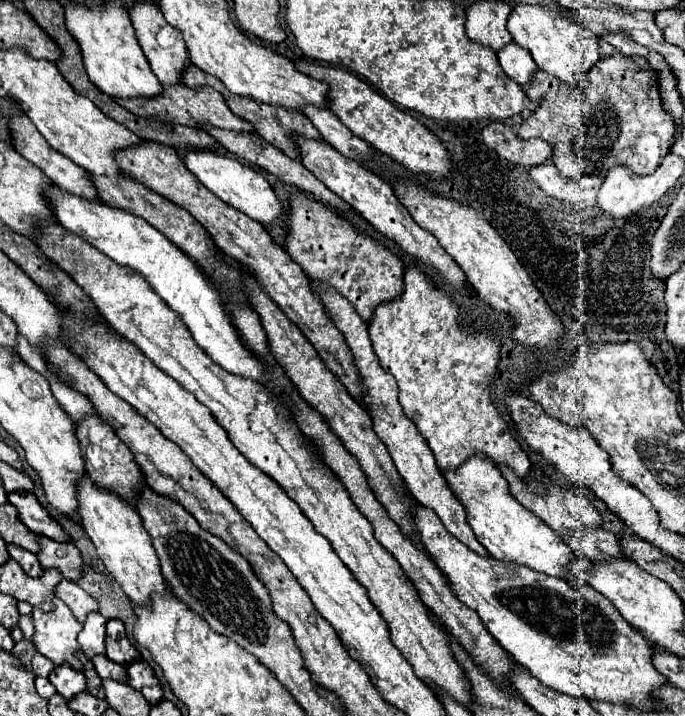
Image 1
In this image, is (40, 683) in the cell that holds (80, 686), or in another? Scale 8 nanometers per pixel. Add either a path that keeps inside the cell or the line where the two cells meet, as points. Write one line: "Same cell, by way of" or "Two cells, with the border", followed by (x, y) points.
Two cells, with the border (48, 678), (49, 682), (57, 689), (57, 693)

